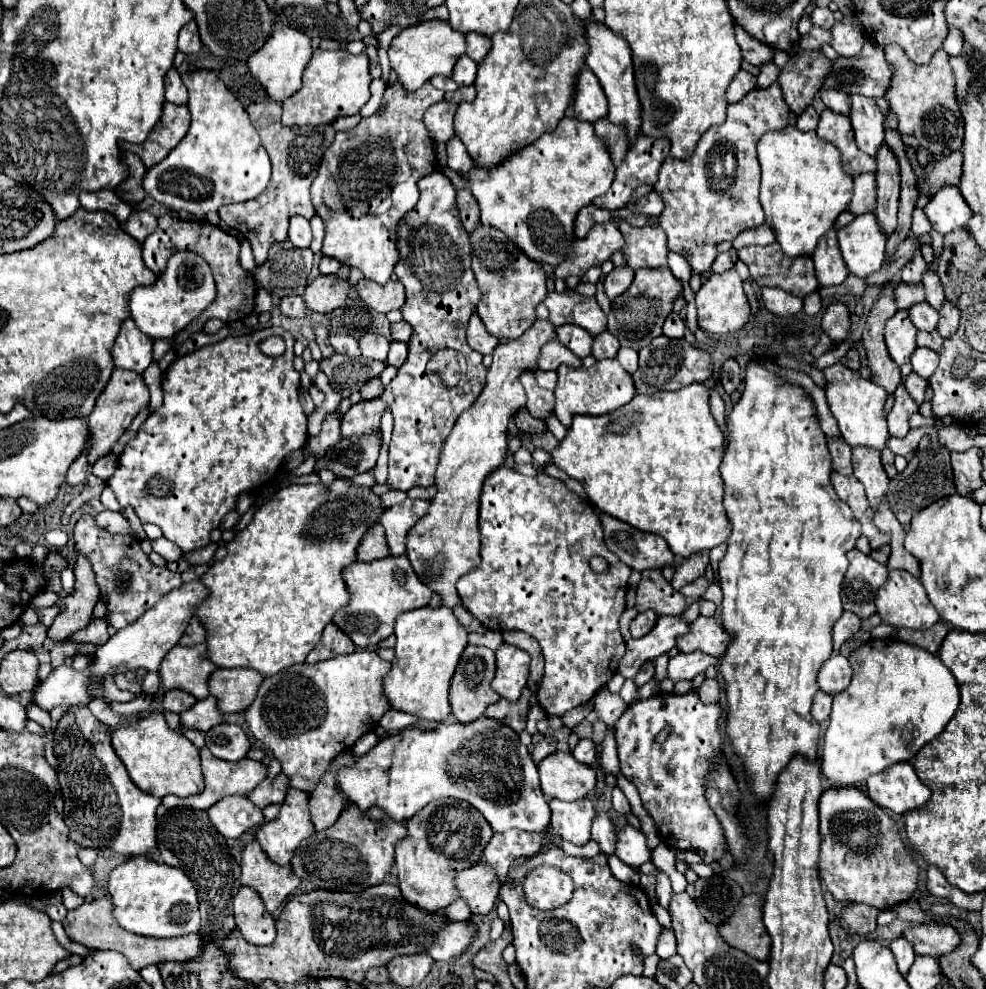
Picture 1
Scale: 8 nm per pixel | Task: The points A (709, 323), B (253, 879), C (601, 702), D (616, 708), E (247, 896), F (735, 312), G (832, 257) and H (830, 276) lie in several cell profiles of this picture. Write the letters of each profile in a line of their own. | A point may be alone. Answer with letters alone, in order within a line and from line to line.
A F
B
C D
E
G H

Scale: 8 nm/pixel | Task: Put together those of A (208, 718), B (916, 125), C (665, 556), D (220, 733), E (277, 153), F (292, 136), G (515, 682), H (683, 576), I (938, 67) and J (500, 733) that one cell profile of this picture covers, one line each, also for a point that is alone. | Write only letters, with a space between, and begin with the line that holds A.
A
B I
C
D
E F
G
H
J

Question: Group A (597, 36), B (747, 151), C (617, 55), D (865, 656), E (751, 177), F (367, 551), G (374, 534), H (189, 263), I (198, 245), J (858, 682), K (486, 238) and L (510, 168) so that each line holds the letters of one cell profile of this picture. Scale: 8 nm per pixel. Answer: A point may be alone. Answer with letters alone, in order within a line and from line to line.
A C
B E
D J
F G
H
I
K
L

